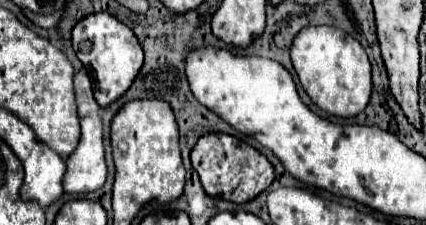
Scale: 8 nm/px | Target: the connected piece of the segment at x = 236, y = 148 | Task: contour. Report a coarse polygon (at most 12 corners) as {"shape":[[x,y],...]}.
{"shape":[[226,133],[190,153],[204,191],[252,201],[274,181],[272,163]]}

